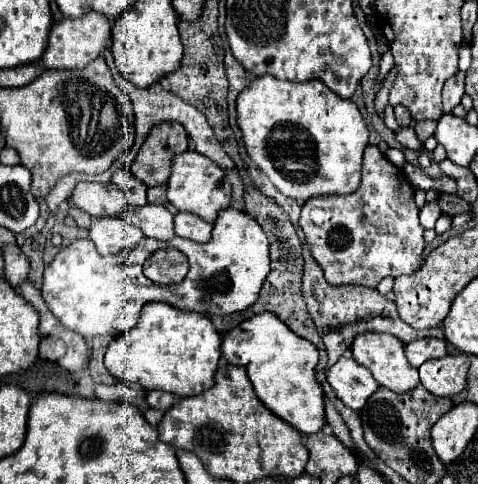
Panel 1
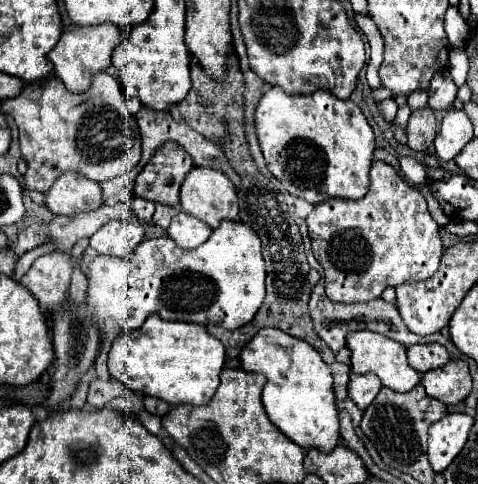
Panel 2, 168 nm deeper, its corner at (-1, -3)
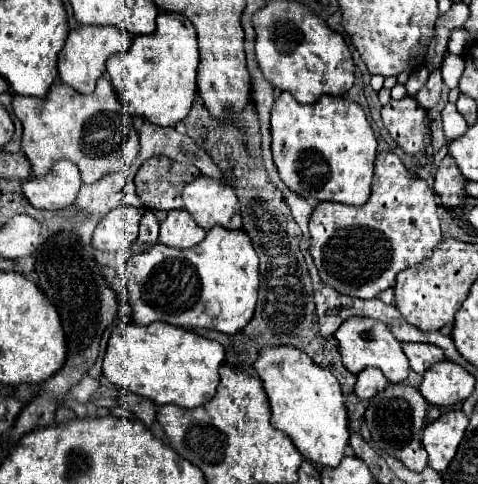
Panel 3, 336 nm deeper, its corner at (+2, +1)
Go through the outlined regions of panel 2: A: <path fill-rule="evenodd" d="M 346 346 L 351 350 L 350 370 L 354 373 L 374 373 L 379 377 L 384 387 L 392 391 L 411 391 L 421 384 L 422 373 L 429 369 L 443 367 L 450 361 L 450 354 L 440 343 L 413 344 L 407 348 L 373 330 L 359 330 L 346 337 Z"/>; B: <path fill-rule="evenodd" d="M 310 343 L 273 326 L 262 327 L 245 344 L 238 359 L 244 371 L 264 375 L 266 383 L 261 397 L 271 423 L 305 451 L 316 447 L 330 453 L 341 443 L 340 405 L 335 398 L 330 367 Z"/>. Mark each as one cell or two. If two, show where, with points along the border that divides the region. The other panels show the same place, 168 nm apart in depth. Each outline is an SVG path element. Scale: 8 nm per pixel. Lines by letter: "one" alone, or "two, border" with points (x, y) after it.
A: two, border (408, 348), (406, 350), (408, 363), (421, 373)
B: one

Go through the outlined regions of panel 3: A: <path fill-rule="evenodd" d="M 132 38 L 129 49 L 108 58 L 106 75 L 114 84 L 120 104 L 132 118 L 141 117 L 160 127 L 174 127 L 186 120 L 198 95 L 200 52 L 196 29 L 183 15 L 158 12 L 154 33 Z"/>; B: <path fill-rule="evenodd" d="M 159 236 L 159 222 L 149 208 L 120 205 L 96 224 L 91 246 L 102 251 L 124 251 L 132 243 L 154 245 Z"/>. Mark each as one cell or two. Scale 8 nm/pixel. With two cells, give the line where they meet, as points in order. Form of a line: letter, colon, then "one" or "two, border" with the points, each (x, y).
A: one
B: two, border (144, 208), (141, 212), (136, 240)

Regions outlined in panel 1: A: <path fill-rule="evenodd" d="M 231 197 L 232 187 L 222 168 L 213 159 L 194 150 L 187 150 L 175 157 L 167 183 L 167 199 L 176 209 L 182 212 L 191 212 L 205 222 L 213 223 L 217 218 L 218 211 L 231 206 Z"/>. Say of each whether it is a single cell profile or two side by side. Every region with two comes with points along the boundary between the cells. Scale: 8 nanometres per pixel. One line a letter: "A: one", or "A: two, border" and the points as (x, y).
A: one

